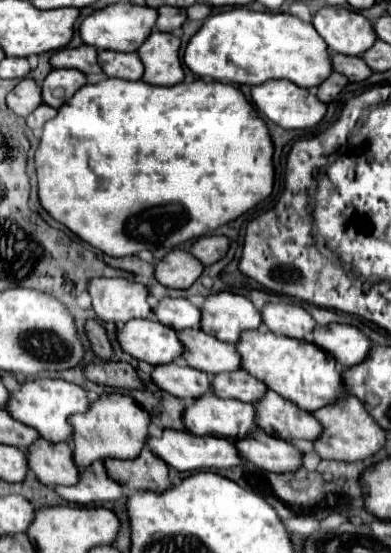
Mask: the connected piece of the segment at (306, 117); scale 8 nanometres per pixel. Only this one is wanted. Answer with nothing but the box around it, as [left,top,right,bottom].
[251,79,327,129]

